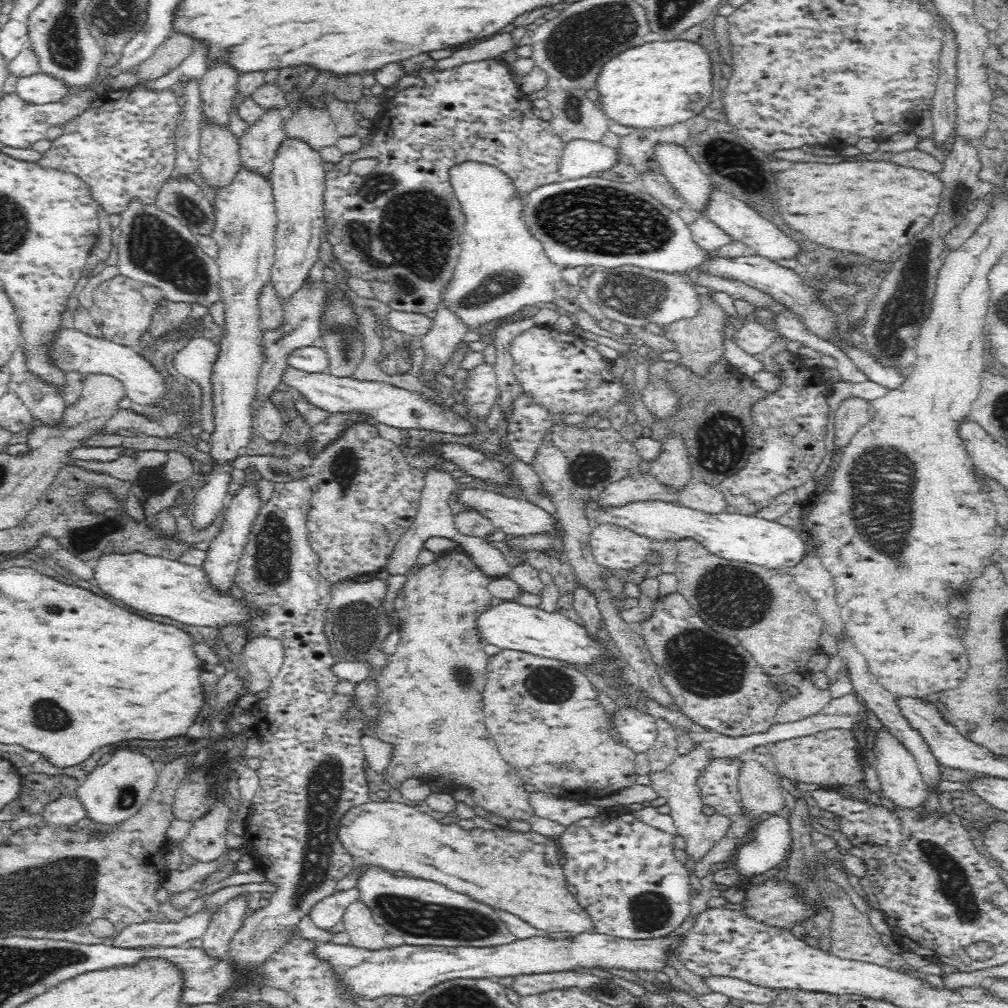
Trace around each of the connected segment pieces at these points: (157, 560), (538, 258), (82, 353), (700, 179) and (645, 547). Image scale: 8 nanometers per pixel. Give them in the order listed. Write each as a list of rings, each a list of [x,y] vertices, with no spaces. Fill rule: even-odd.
[[[126,551],[126,554],[110,552],[100,554],[90,563],[92,580],[106,596],[120,600],[122,604],[148,612],[174,618],[184,624],[200,624],[222,628],[242,620],[242,608],[229,598],[209,587],[202,569],[181,561],[166,560],[160,556],[148,556],[141,551]]]
[[[466,161],[453,166],[448,181],[461,204],[465,223],[451,275],[442,280],[439,306],[450,311],[468,330],[476,330],[482,324],[510,317],[526,306],[559,299],[554,283],[562,280],[563,268],[550,262],[541,244],[525,230],[519,218],[521,197],[511,187],[511,180],[494,166]],[[480,286],[492,288],[490,298],[462,308],[460,300]]]
[[[74,329],[60,330],[57,341],[52,346],[51,354],[54,363],[64,372],[104,373],[116,377],[123,382],[125,394],[134,404],[142,406],[159,406],[169,399],[166,382],[162,380],[160,372],[141,355],[132,351],[130,347],[112,343],[105,339],[90,337]]]
[[[658,144],[654,153],[660,163],[659,172],[666,176],[684,206],[703,216],[714,188],[708,175],[700,172],[698,165],[685,153],[683,145]]]
[[[598,521],[591,523],[587,545],[594,562],[601,568],[631,570],[646,559],[658,543],[624,525]]]

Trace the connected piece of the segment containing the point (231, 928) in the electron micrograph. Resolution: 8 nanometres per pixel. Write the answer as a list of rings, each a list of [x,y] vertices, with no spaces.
[[[238,896],[221,904],[211,916],[204,932],[199,936],[202,942],[201,951],[210,958],[227,958],[228,941],[241,927],[248,910],[249,898]]]

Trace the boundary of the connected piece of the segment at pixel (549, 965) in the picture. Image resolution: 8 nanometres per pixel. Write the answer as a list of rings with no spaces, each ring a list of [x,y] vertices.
[[[586,931],[574,936],[574,940],[552,940],[544,936],[531,936],[530,938],[516,939],[508,944],[483,947],[463,947],[463,946],[430,946],[411,945],[382,948],[380,950],[370,950],[358,948],[354,945],[340,945],[332,941],[319,943],[314,948],[314,953],[322,959],[332,963],[338,975],[344,977],[348,983],[348,989],[352,991],[352,996],[360,996],[364,1000],[374,1000],[382,996],[410,996],[414,993],[421,993],[430,985],[458,977],[490,977],[504,978],[512,975],[535,973],[542,971],[570,970],[578,971],[585,969],[599,969],[600,967],[622,967],[628,971],[648,970],[650,972],[662,972],[668,966],[668,956],[671,958],[675,954],[675,948],[681,943],[681,938],[658,937],[651,939],[623,939],[604,933],[591,933]]]

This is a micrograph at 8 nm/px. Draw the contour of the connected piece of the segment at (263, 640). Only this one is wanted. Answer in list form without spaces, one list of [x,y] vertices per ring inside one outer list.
[[[258,636],[247,641],[241,653],[242,664],[248,670],[244,677],[248,680],[249,692],[256,694],[266,690],[284,656],[279,640]]]

